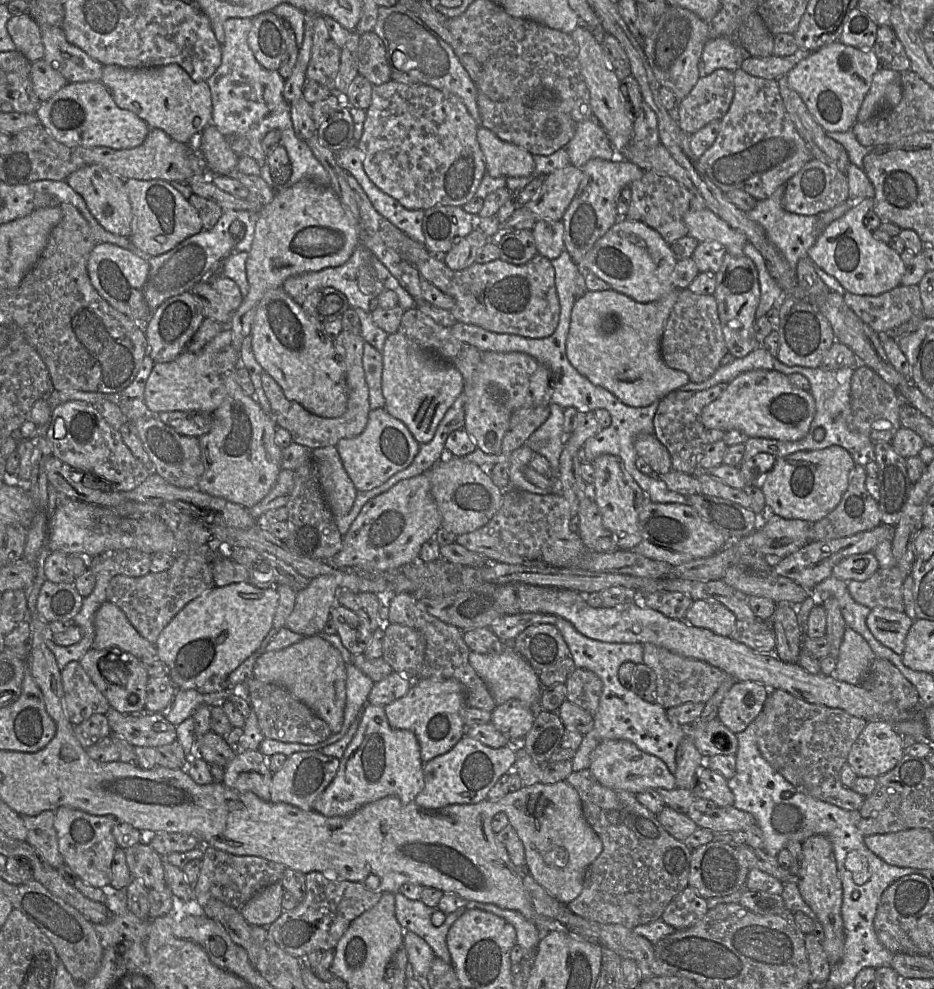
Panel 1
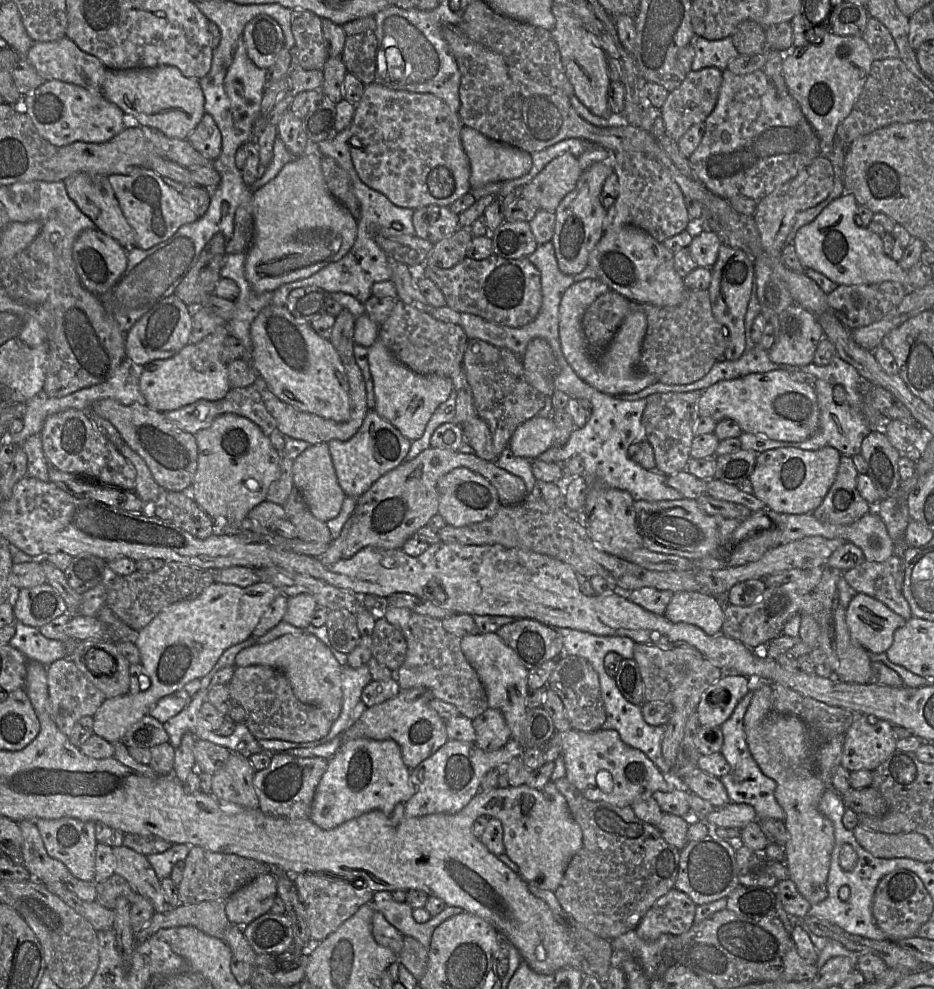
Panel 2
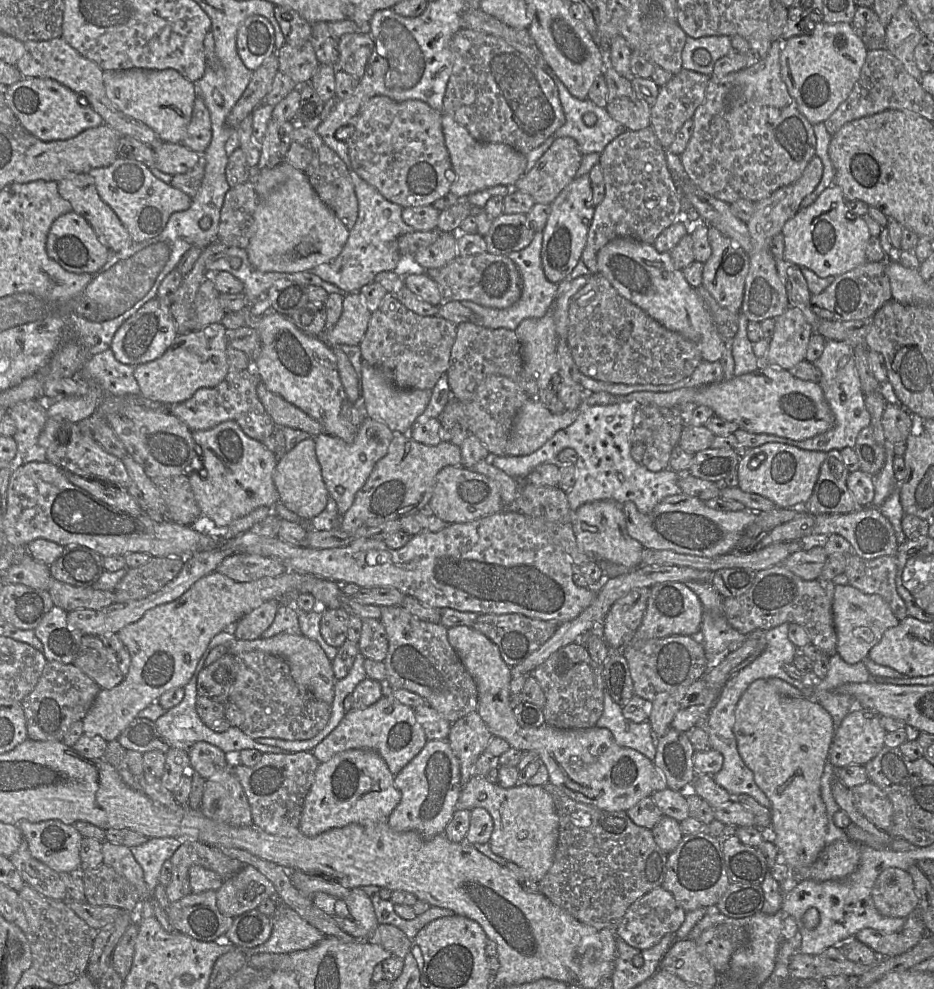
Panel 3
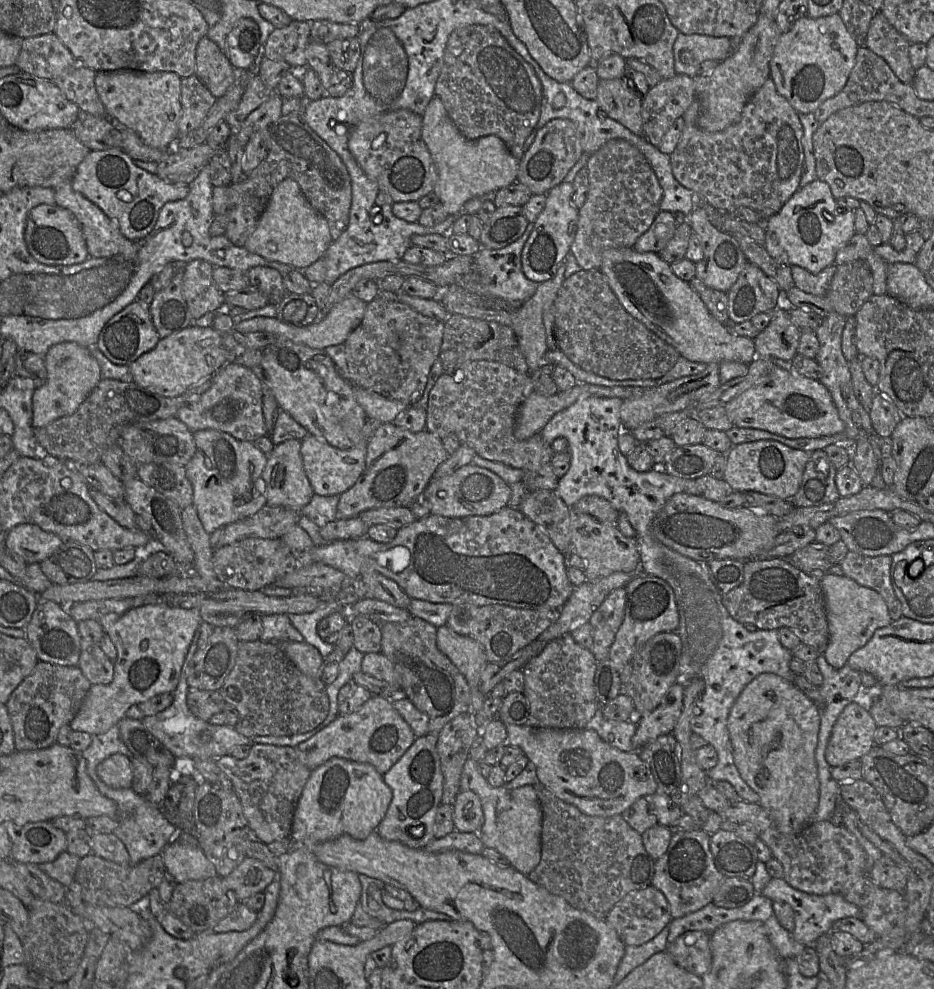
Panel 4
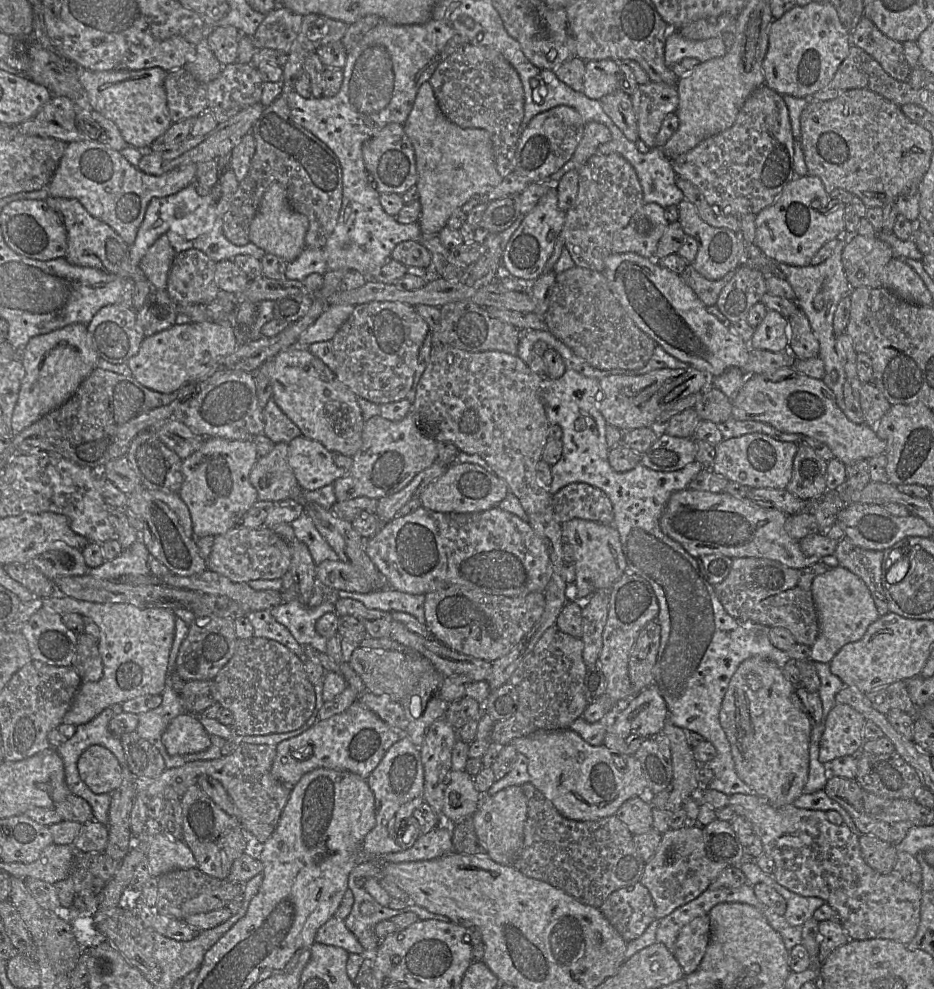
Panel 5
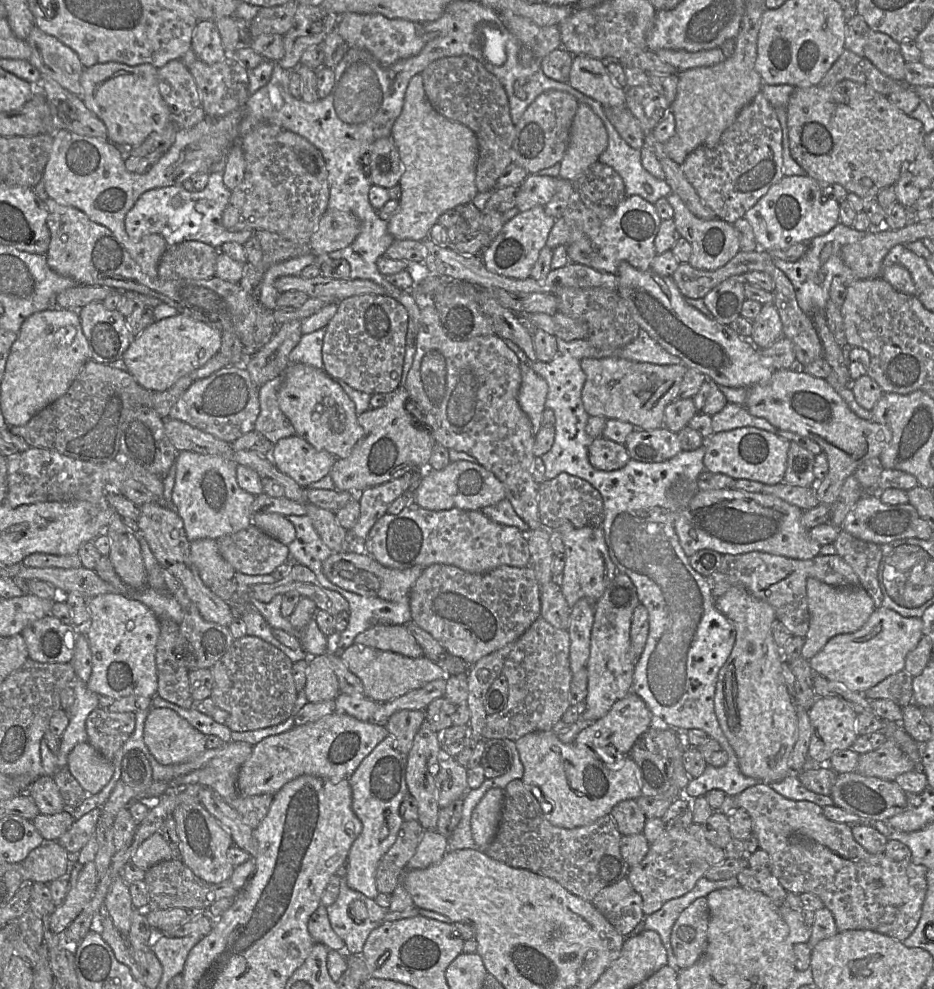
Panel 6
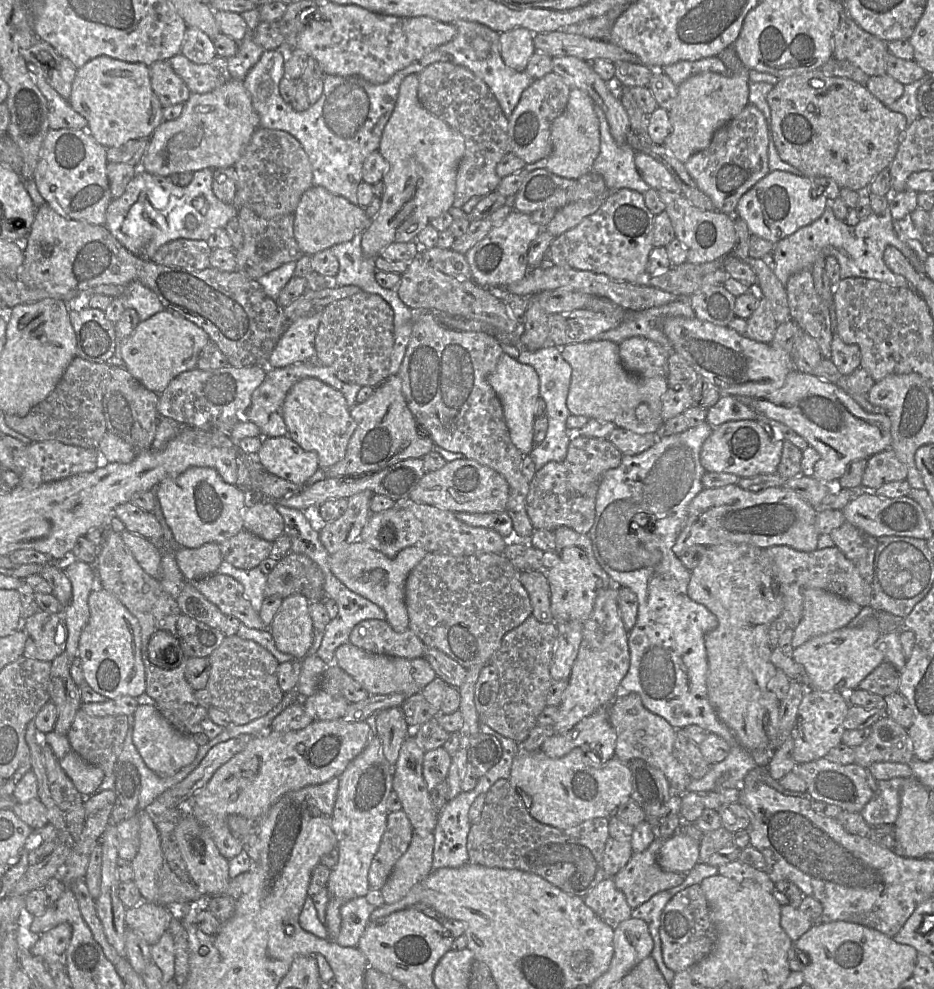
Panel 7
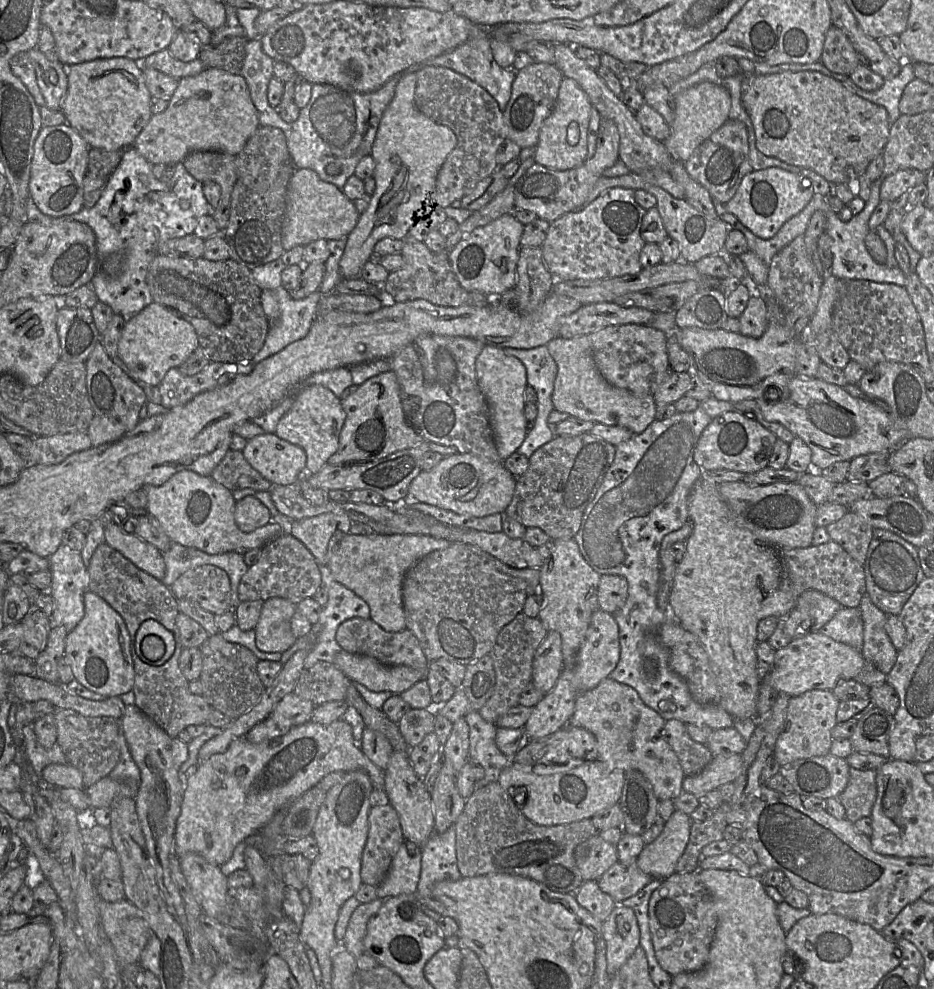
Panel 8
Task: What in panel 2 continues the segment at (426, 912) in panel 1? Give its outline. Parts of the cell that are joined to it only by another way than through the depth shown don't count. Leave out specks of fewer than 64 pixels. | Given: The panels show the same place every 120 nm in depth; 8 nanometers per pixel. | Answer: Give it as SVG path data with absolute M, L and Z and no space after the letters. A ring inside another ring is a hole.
M375 891L372 901L376 910L398 929L404 936L412 936L428 949L435 928L447 918L464 911L460 907L446 906L440 913L424 923L417 922L412 915L413 907L404 902L395 901L390 891Z

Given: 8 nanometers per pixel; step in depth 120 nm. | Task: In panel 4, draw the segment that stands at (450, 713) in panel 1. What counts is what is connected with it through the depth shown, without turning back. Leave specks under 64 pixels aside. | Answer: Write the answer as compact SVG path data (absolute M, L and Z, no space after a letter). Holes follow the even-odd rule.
M372 695L358 709L338 716L311 738L295 747L300 760L312 771L330 758L339 757L371 764L384 775L416 739L413 730L392 703L393 700L386 697Z

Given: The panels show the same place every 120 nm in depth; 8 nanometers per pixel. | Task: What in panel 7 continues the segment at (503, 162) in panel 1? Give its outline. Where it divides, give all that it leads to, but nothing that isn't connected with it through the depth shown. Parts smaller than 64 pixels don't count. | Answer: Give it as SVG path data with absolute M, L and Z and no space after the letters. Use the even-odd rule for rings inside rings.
M412 73L409 74L401 82L399 87L398 98L394 107L394 110L385 125L383 130L378 151L381 155L387 160L389 168L385 173L382 182L384 183L384 193L381 197L381 206L378 214L371 220L370 225L362 233L361 247L365 256L376 258L379 256L379 253L382 249L394 242L410 242L413 241L416 236L428 225L430 221L443 212L448 211L453 207L453 201L455 198L455 189L456 189L456 175L458 165L465 152L465 140L463 135L456 129L449 126L446 122L440 120L436 116L432 115L427 109L423 107L418 99L418 86L419 86L419 77L418 74Z

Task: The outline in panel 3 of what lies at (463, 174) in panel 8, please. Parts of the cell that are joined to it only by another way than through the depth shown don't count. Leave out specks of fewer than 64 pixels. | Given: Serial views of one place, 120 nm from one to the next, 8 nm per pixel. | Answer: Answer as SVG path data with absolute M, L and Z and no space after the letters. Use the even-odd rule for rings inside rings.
M460 29L450 40L452 73L443 111L480 142L503 143L526 155L561 128L566 117L555 82L503 39Z

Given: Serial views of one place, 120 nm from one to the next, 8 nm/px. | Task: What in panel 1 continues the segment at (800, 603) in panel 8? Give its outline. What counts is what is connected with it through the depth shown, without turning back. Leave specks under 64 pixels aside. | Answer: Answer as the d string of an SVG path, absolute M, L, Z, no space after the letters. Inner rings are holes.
M883 607L872 608L866 619L873 636L899 655L903 654L905 639L913 622L905 612Z

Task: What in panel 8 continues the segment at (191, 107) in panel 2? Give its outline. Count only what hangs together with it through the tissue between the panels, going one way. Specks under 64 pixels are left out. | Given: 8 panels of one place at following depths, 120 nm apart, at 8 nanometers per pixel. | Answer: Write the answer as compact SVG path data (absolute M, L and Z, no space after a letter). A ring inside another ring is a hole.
M106 58L67 67L68 88L61 105L66 123L90 148L108 151L126 149L149 122L152 95L145 85L140 62L127 58Z

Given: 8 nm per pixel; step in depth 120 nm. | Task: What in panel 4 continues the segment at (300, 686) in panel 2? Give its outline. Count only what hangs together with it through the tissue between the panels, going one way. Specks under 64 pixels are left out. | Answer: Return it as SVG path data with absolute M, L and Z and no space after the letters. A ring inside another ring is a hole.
M284 640L277 645L302 673L320 679L323 656L317 648L306 641Z

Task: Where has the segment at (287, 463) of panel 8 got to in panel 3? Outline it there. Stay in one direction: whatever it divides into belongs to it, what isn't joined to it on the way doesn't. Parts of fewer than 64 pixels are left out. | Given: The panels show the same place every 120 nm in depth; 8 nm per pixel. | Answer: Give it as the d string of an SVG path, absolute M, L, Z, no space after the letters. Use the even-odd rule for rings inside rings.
M365 416L361 425L359 426L355 439L350 443L327 433L321 433L315 437L312 437L314 438L315 452L321 467L324 483L330 497L337 503L340 517L343 516L343 514L345 514L345 512L352 506L356 493L365 484L376 462L386 455L393 437L394 432L386 424L380 423L368 416Z

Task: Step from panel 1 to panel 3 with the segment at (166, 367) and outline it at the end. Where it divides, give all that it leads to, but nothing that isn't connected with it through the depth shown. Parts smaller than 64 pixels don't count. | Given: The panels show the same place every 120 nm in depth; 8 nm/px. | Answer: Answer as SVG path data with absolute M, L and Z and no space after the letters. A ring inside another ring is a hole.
M220 323L210 324L200 330L179 334L161 357L135 366L133 374L140 387L141 395L170 406L191 398L199 388L217 386L229 372L226 347L227 330Z

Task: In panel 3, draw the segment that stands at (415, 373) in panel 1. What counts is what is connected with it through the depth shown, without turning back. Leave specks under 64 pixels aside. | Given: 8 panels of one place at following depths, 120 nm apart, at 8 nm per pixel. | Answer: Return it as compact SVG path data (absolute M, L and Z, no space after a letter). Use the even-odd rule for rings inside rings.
M364 360L361 368L360 392L365 416L386 424L393 432L404 434L409 433L417 418L426 409L432 395L432 391L428 389L398 388L382 370Z

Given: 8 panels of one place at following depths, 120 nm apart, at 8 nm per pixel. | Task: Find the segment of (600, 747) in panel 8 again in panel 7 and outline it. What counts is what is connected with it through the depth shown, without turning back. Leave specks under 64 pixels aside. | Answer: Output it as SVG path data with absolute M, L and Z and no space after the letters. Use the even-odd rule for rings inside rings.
M636 693L619 694L607 706L609 722L616 731L615 757L624 763L639 758L660 769L666 776L672 796L682 796L692 780L685 767L677 759L674 749L676 729L663 717L646 709Z

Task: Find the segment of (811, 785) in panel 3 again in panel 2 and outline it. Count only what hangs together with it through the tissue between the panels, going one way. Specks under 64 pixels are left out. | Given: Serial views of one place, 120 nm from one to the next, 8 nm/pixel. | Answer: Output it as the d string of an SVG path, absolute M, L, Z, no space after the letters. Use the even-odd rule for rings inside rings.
M767 682L759 683L753 693L744 715L744 730L754 760L763 774L777 784L775 798L785 812L784 824L789 833L789 839L783 848L790 879L811 905L818 904L828 896L826 883L835 844L833 823L820 812L818 805L824 791L831 786L835 768L841 763L845 735L838 735L829 741L816 740L816 734L810 731L801 719L793 715L779 713L773 708L772 688L771 684Z

